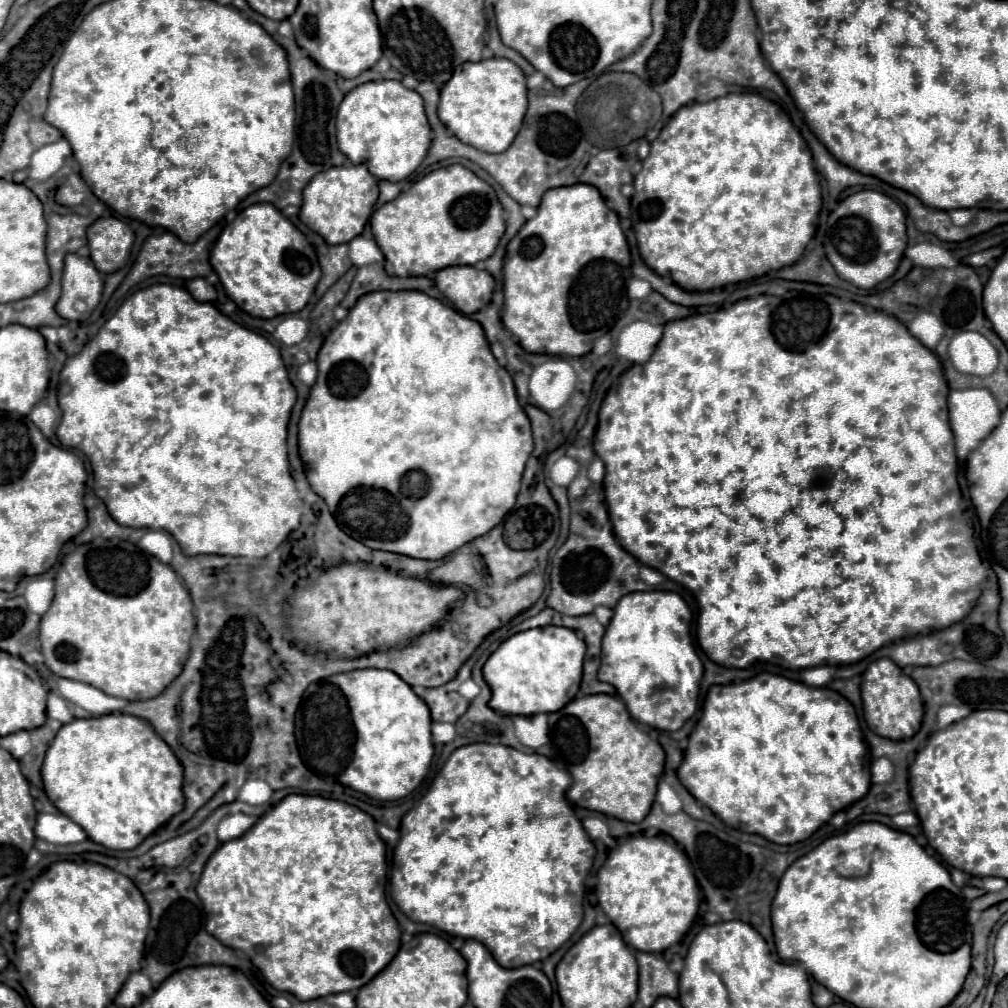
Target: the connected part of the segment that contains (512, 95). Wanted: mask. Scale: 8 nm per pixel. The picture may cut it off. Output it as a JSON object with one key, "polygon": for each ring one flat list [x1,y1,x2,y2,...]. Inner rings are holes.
{"polygon":[[497,57,477,63,463,63,443,85,437,109,443,125,459,141,487,153,501,153,513,143,525,111,527,85,523,71,509,59]]}

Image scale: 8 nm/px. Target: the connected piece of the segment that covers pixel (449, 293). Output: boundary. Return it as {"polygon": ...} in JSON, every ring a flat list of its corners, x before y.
{"polygon":[[471,265,441,269,435,275,435,285,455,305,455,309,465,315,485,307,493,293,493,277]]}

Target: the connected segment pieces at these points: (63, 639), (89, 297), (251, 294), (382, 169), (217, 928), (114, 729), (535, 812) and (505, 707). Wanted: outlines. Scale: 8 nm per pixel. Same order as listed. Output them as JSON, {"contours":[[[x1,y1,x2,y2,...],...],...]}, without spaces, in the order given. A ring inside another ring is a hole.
{"contours":[[[83,545,77,551,69,553,63,563,61,569,55,577,55,599,49,607,49,611,41,617,41,629,39,629,39,641,41,641,41,653,43,653,43,663,59,677,65,679,75,679,81,683,89,683,97,689,101,689,107,695,113,697,121,697,127,701,143,701,143,699,153,699,157,695,161,695,183,671,183,665,187,661,189,649,191,649,191,637,195,633,195,617,193,617,193,603,189,597,189,591,185,589,183,581,179,579,179,575,165,563,161,563,159,559,155,559,153,555,147,555,139,549,123,549,117,545,105,545,99,549,99,553,91,553,95,549,95,545]],[[69,253,65,257,65,269,63,269,63,279,61,279,61,297,59,297,57,305,55,305,57,313,67,321,85,321,93,313,93,309,97,307,97,303,101,299,101,291,103,291,103,275,95,269,91,259,81,257,77,253],[77,301,85,301,87,309,83,313,79,313,75,309]],[[257,203,241,211,219,235,209,261,219,275,225,293,237,307,263,319,301,311,321,277,315,249,271,203]],[[371,81,355,87,337,109,337,145,353,165,365,163,377,179,405,179,421,165,431,145,421,95,399,81]],[[287,795,281,799,269,813,259,817,259,821,241,837,231,839,227,843,221,843,219,849,211,855,211,859,205,865,203,877,197,885,197,893,203,901,205,911,205,931,215,935,221,943,235,947,243,951,253,965,263,973,269,985,273,985,279,991,291,993,301,1001,319,999,325,995,341,993,341,991,353,991,369,983,397,953,401,929,387,905,385,899,385,883,387,883,387,863,385,863,385,843,375,831,375,819,367,815,365,811,347,805,343,801,335,801,320,795]],[[113,713,95,719,73,719,71,723,63,725,47,749,41,775,45,793,51,803,61,813,75,819,75,823,87,831,91,841,107,849,135,849,155,829,165,825,177,811,183,809,181,763,167,747,167,743,155,735,147,721,125,713]],[[471,743,455,749,447,759,447,763,443,765,443,769,433,779,429,793,425,793,419,805,413,811,409,811,401,821,401,827,399,827,401,839,399,839,399,845,395,847,393,867,391,867,391,899,411,921,433,925,439,931,445,931,455,937,477,939,491,951,491,955,501,967,515,969,547,957,575,933,575,929,583,919,585,878,595,857,595,847,589,841,589,835,585,833,581,821,573,815,565,799,565,791,569,785,571,785,571,777,563,763,547,759,545,755,537,755,537,753,527,755,513,747,491,745,491,743]],[[537,627,503,641,483,665,483,679,491,689,489,707,505,715,537,715,563,709,579,691,585,643,567,627]]]}

